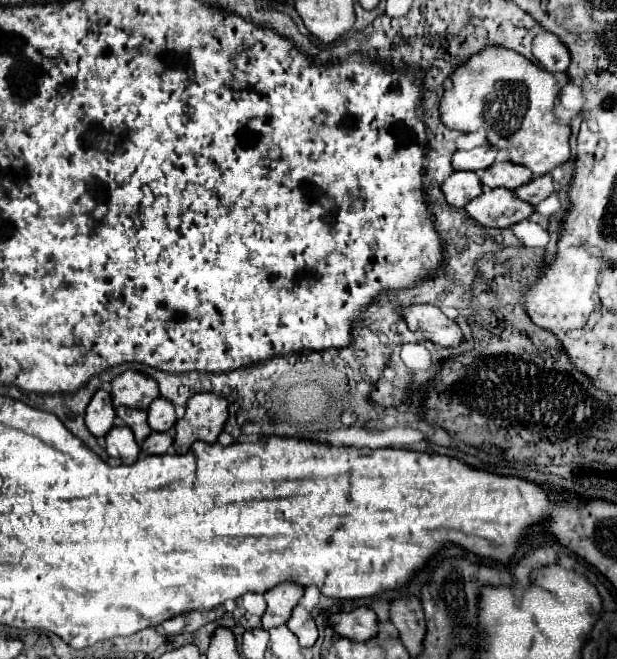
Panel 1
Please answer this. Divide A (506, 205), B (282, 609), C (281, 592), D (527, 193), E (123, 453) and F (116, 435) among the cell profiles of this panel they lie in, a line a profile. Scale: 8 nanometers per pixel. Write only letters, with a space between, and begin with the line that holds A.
A
B C
D
E F

